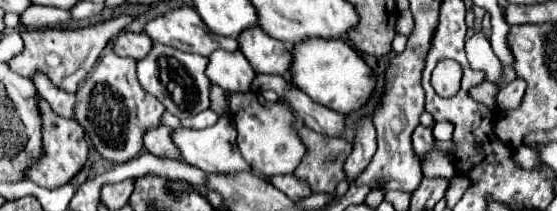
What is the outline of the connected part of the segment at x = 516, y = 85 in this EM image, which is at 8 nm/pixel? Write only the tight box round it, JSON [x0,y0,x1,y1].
[497,78,525,110]

